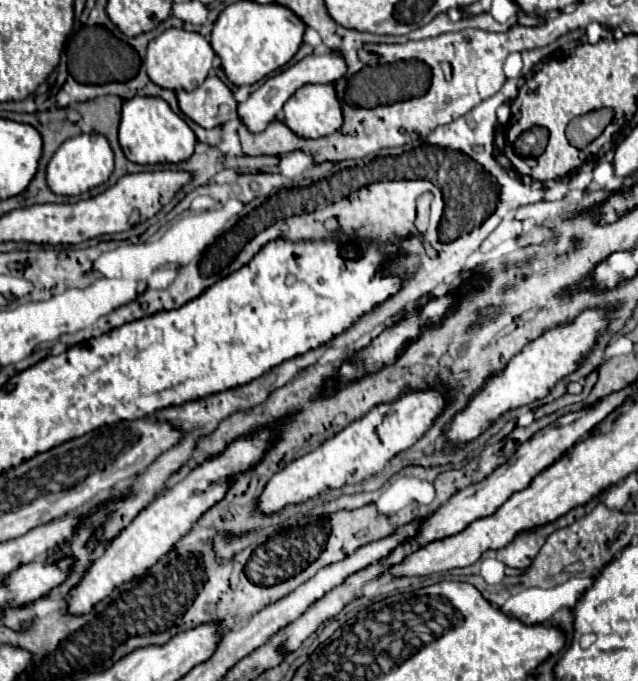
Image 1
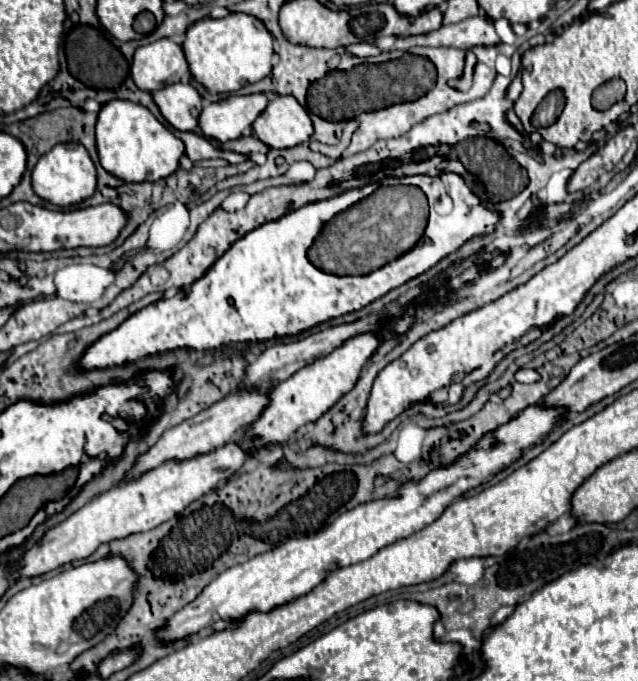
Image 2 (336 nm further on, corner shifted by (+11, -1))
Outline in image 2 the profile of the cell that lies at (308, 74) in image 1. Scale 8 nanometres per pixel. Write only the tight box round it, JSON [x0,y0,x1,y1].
[200,92,268,142]

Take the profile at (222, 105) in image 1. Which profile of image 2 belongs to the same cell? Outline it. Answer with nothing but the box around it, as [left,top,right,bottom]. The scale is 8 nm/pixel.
[152,84,202,130]

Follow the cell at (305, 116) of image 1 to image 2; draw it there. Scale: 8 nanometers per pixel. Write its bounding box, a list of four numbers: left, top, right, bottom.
[252,96,312,148]

